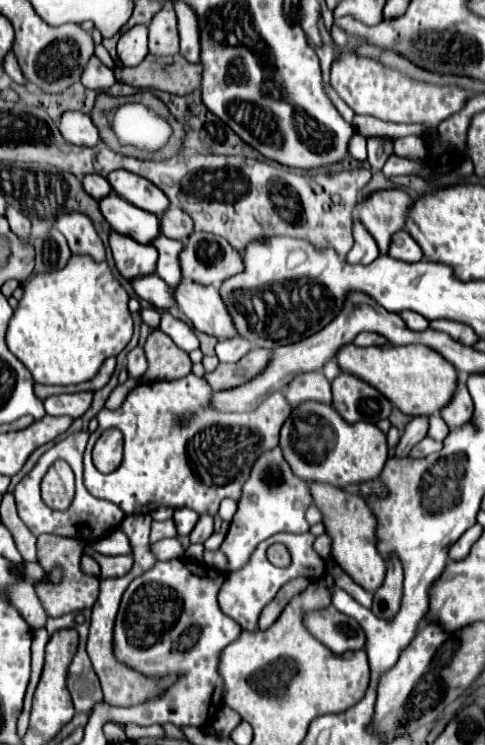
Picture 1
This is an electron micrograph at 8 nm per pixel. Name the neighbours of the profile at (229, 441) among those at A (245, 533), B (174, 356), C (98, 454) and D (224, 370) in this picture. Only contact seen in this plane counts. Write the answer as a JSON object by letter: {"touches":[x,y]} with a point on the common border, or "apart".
{"A":{"touches":[252,466]},"B":{"touches":[165,379]},"C":{"touches":[122,452]},"D":{"touches":[208,384]}}

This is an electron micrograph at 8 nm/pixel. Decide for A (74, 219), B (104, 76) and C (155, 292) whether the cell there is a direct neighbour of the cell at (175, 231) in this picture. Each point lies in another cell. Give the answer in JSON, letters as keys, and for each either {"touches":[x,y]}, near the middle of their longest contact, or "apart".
{"A":"apart","B":"apart","C":"apart"}

